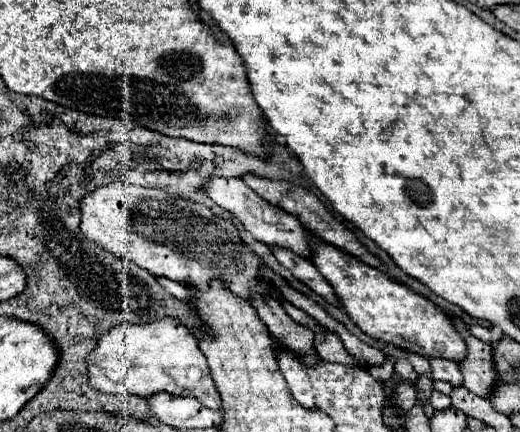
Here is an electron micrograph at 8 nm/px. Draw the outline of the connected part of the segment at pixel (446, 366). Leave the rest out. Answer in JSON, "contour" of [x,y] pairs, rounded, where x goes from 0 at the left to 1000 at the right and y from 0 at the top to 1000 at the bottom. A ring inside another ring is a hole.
{"contour":[[[825,826],[825,845],[829,845],[829,868],[833,877],[852,877],[871,887],[875,896],[887,891],[887,859],[879,850],[875,836],[867,831],[852,831],[852,826]]]}

